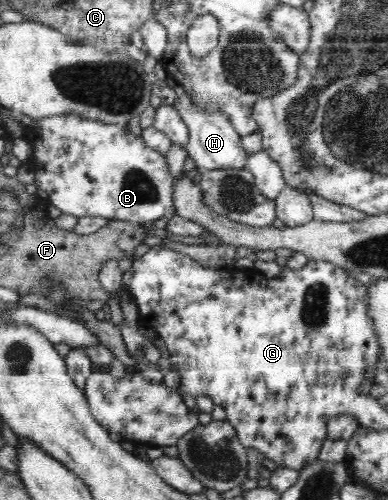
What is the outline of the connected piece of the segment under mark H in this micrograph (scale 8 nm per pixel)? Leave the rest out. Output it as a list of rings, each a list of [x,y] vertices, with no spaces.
[[[185,93],[182,98],[178,98],[177,112],[180,114],[182,121],[188,127],[190,140],[186,151],[190,158],[194,159],[199,170],[214,170],[222,168],[246,168],[247,153],[242,146],[241,135],[232,126],[228,116],[224,113],[214,112],[207,114],[204,104],[193,104],[193,101]]]

